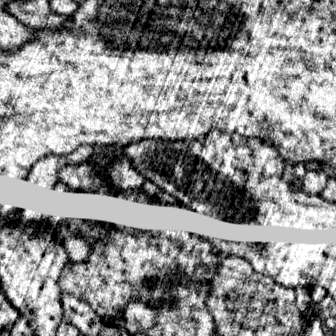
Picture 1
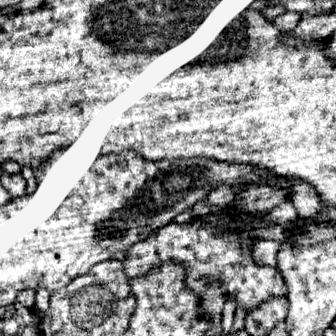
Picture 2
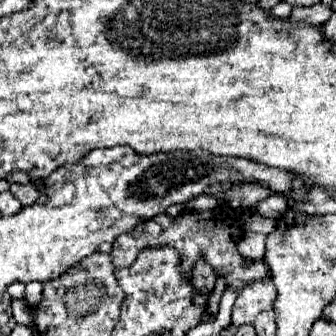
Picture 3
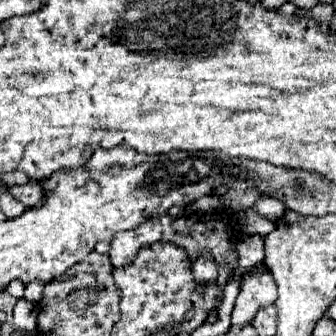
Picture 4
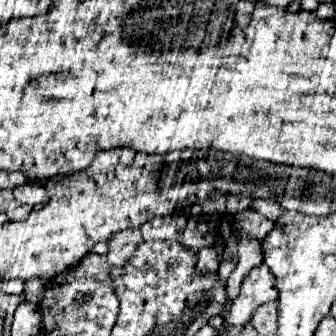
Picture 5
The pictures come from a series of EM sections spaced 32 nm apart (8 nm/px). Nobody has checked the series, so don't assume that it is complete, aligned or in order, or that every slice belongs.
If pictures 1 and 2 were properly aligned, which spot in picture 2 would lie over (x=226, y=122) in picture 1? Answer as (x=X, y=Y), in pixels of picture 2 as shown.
(x=116, y=143)

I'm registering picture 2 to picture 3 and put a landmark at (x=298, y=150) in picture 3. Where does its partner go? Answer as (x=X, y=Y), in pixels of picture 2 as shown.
(x=304, y=155)

